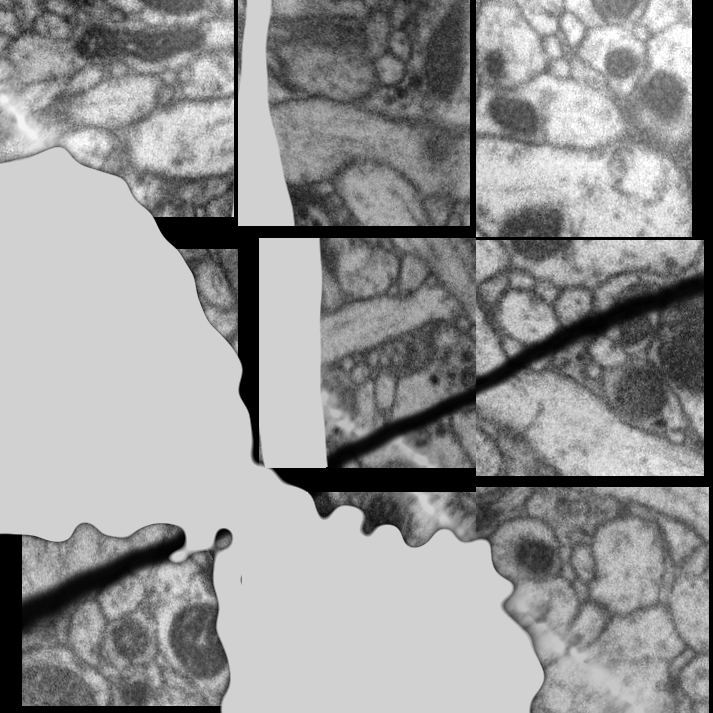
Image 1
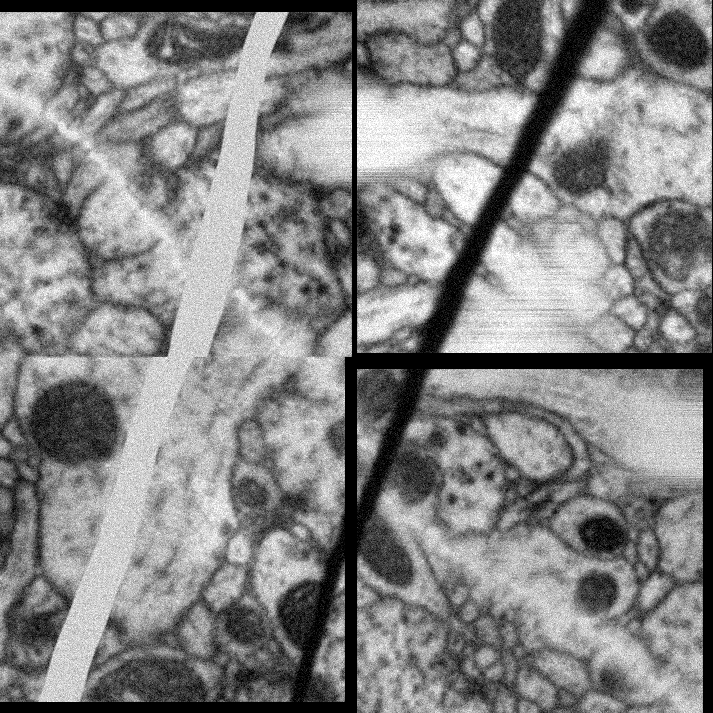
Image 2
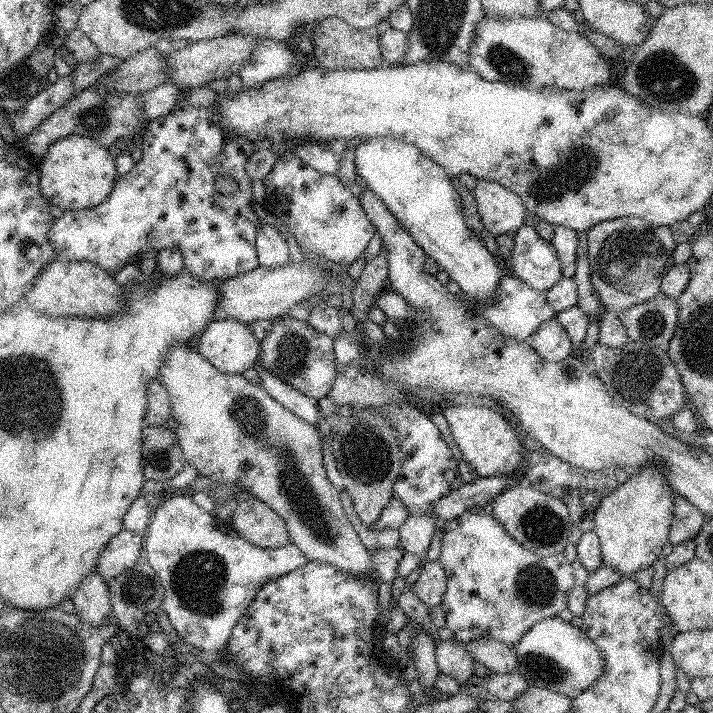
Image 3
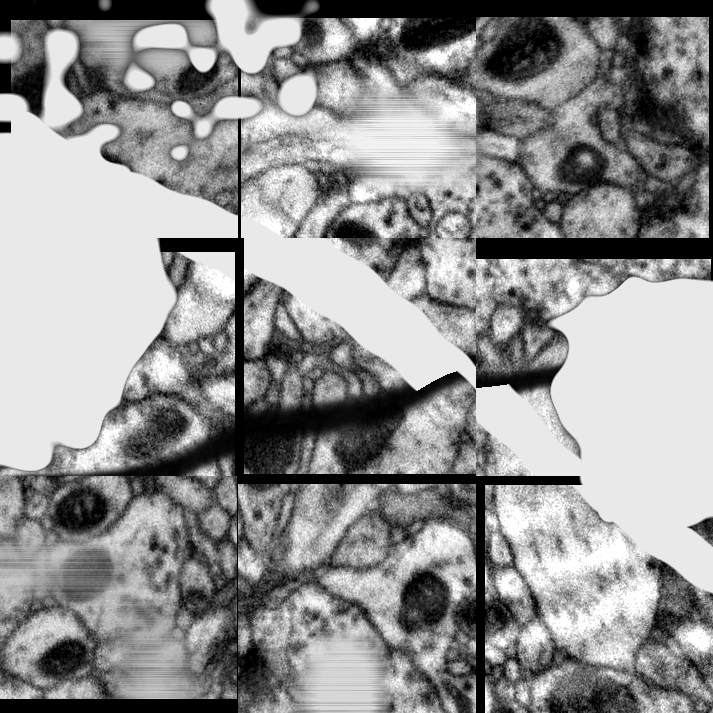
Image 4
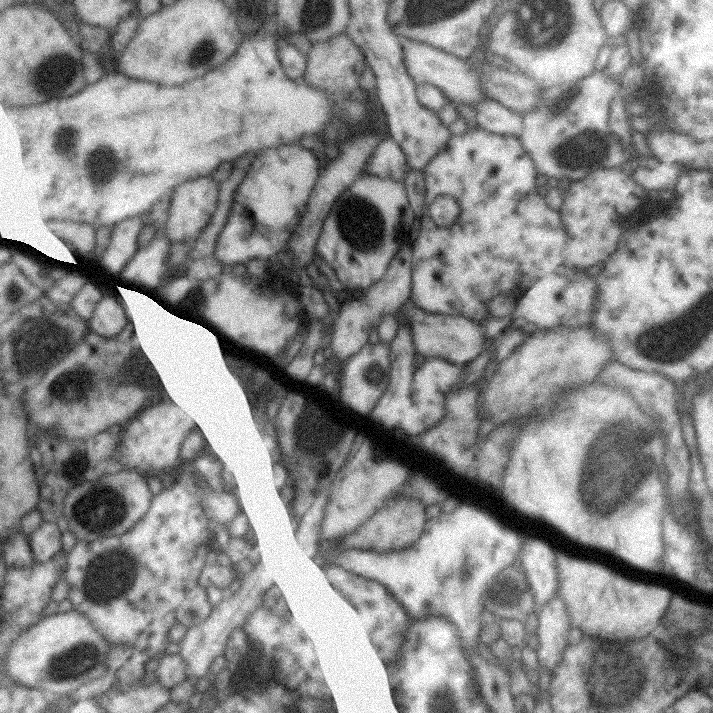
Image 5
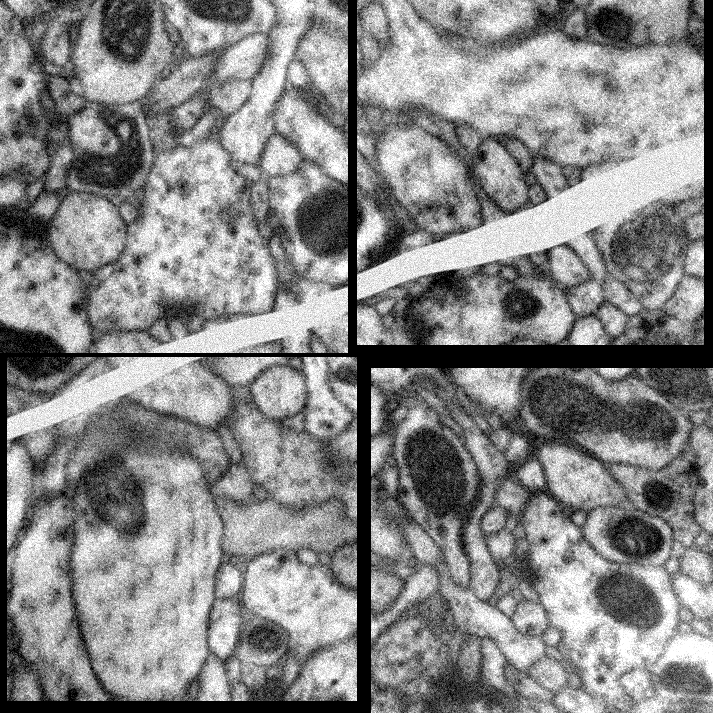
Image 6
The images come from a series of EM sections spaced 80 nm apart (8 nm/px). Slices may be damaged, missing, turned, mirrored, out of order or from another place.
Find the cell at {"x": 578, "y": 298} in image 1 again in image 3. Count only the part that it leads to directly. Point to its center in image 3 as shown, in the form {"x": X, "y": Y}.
{"x": 565, "y": 240}

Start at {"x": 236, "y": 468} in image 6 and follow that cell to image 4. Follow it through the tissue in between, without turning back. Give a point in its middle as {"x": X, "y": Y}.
{"x": 470, "y": 469}

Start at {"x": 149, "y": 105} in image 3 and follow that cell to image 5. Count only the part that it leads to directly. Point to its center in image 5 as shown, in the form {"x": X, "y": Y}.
{"x": 488, "y": 115}

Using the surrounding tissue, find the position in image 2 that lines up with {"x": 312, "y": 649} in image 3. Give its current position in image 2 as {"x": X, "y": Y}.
{"x": 389, "y": 682}

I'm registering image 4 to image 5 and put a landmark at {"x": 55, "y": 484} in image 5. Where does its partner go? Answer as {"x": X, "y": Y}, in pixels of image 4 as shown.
{"x": 38, "y": 485}

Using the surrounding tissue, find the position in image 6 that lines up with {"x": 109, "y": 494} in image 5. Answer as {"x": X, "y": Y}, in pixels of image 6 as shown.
{"x": 626, "y": 525}

